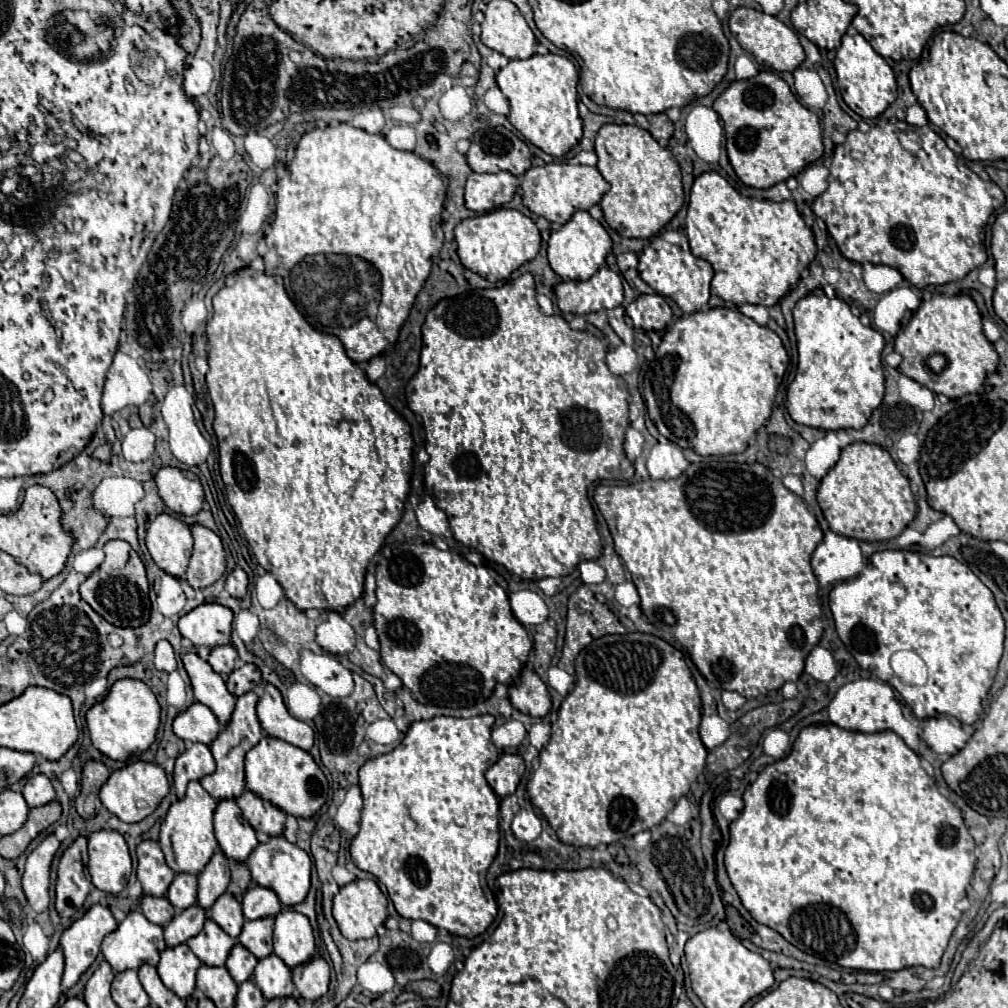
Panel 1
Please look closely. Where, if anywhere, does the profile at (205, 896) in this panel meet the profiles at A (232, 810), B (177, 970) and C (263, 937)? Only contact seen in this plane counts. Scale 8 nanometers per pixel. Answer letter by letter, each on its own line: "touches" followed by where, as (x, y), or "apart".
A: touches (224, 855)
B: apart
C: apart

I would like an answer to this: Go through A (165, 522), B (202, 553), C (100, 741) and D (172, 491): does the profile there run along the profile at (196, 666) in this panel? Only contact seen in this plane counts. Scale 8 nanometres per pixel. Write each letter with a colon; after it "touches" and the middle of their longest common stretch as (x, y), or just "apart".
A: apart
B: apart
C: apart
D: apart

